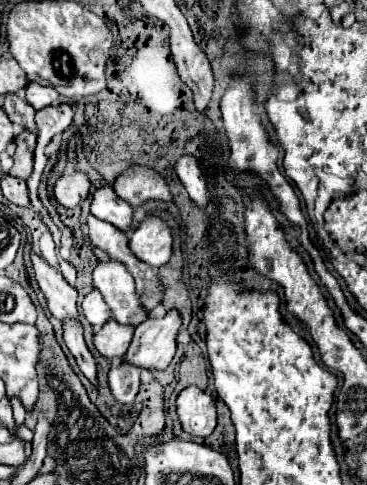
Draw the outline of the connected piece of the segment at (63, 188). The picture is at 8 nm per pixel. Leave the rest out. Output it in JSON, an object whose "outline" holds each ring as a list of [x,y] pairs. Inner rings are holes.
{"outline":[[[76,172],[76,174],[70,174],[70,176],[62,176],[56,182],[54,198],[64,208],[76,208],[88,196],[88,190],[90,190],[88,178],[80,172]]]}

